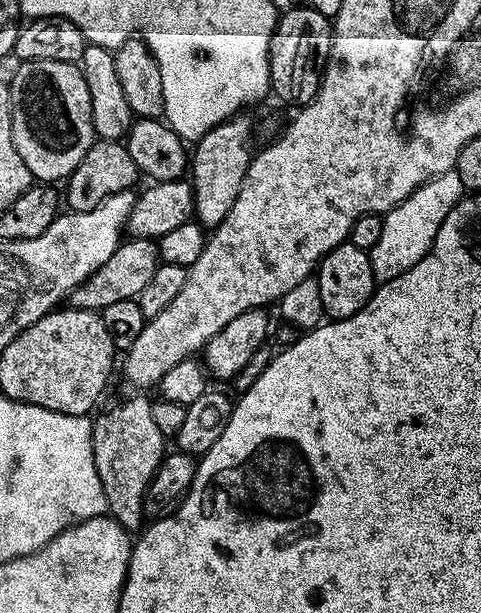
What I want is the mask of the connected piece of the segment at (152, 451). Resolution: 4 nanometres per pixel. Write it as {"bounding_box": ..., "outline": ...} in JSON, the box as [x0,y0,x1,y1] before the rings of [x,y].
{"bounding_box":[92,394,166,530],"outline":[[[144,394],[136,395],[140,396],[128,396],[106,409],[100,417],[97,415],[92,425],[94,466],[106,494],[108,512],[113,520],[129,530],[139,529],[145,523],[144,493],[166,455],[166,437],[154,423],[152,400]]]}

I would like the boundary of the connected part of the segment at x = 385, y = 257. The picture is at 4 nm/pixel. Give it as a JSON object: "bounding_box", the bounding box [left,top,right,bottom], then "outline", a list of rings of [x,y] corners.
{"bounding_box":[371,170,465,281],"outline":[[[455,170],[428,180],[414,194],[410,194],[398,206],[383,213],[382,235],[374,242],[371,250],[372,269],[377,281],[393,280],[398,274],[406,274],[410,266],[417,264],[430,249],[446,214],[465,195],[462,178],[458,178]]]}

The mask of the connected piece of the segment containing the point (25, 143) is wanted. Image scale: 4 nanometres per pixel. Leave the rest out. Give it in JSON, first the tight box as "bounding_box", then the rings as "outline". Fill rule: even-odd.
{"bounding_box":[10,62,97,182],"outline":[[[20,62],[10,79],[12,94],[12,141],[18,150],[18,158],[26,162],[26,170],[40,182],[67,181],[68,177],[86,158],[86,150],[97,139],[90,106],[90,86],[82,74],[79,63],[70,62]]]}

